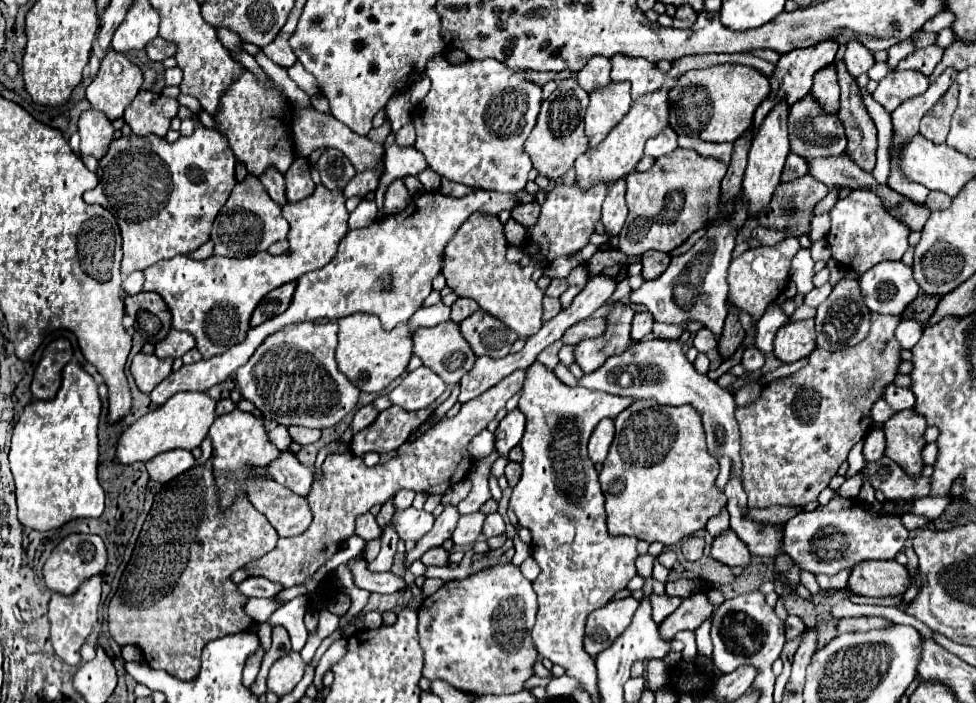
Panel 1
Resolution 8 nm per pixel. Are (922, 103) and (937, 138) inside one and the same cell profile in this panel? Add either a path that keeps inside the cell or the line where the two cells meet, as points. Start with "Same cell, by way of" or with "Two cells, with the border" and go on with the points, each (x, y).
Two cells, with the border (919, 133), (919, 125), (924, 114), (931, 110), (934, 104), (948, 91), (948, 88), (955, 83)

